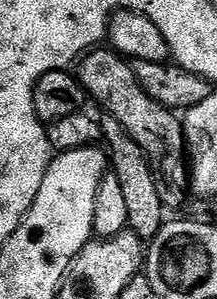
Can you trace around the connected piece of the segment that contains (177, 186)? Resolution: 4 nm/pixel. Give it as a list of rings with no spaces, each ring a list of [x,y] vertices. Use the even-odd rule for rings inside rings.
[[[91,49],[79,58],[76,74],[80,85],[91,100],[94,99],[104,107],[106,113],[124,125],[128,137],[144,149],[154,166],[158,176],[160,197],[167,208],[174,209],[185,201],[188,196],[188,156],[186,154],[186,138],[182,136],[182,119],[169,107],[160,105],[140,85],[133,66],[113,49]]]

